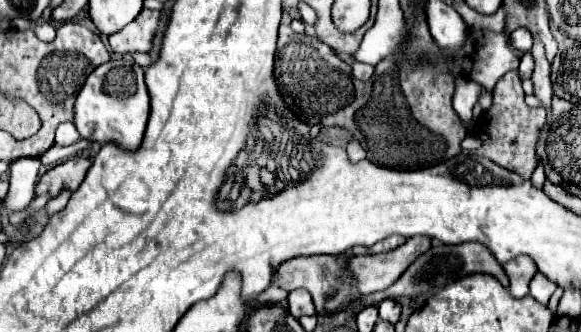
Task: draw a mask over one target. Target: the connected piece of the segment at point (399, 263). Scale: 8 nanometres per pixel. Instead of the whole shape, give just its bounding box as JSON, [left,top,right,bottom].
[347,237,431,295]

